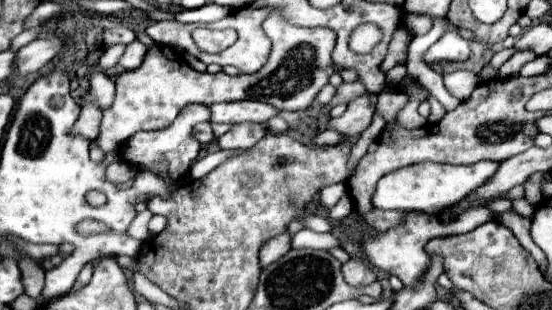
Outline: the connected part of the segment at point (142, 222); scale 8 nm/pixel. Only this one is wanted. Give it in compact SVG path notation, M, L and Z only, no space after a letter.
M148 210L140 212L140 214L132 220L132 224L130 224L130 228L128 228L128 234L130 234L132 238L144 240L144 238L148 236L148 222L150 222L150 218L152 218L152 214L150 214Z

